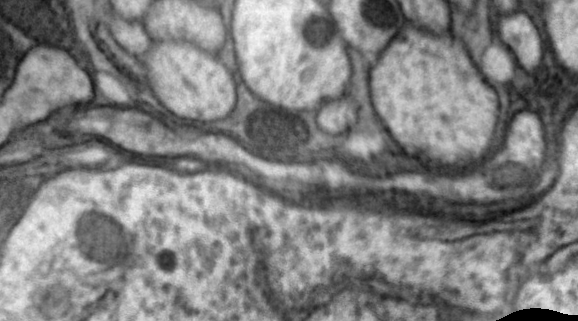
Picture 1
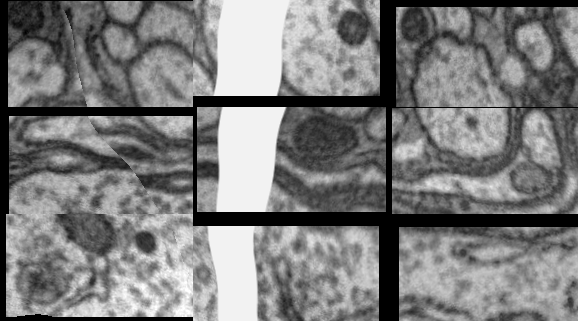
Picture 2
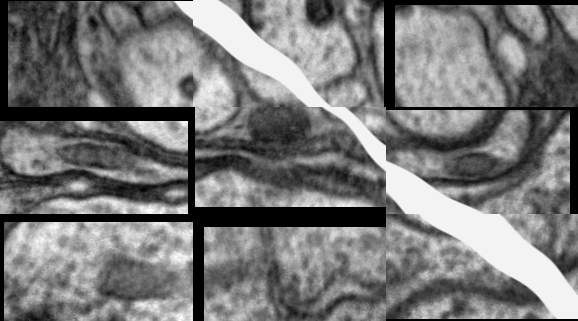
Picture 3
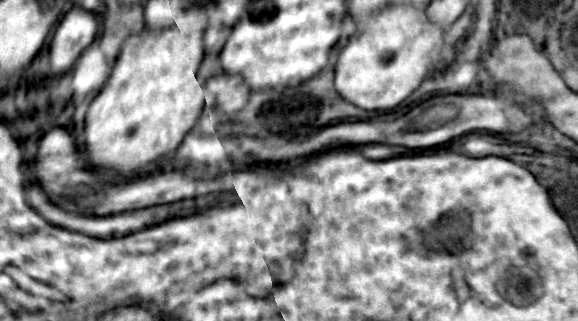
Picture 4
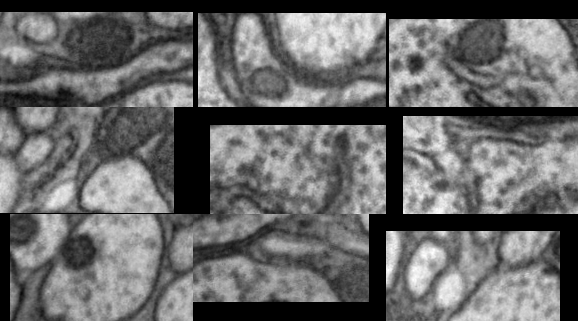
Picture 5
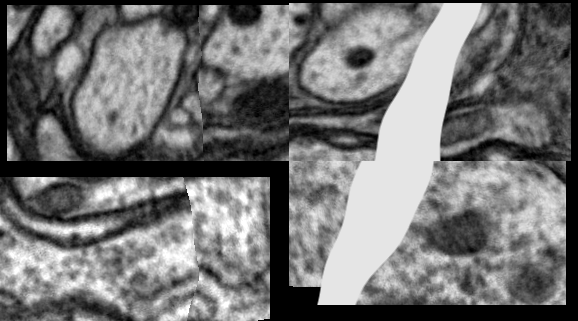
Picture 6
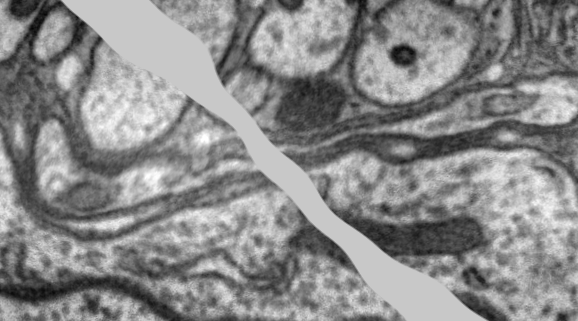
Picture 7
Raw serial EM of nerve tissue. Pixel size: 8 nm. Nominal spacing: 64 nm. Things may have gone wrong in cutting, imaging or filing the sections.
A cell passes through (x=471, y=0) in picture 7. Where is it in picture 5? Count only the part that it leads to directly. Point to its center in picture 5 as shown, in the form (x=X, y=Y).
(x=36, y=149)

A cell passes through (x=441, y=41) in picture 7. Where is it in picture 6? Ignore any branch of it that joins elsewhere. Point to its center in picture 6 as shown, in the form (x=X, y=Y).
(x=378, y=47)

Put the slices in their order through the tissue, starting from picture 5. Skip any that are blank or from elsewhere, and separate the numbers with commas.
5, 1, 2, 4, 6, 3, 7

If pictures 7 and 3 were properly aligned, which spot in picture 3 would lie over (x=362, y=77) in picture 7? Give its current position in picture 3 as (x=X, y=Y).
(x=228, y=106)

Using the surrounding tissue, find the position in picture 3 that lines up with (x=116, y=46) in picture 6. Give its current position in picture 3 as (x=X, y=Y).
(x=459, y=36)

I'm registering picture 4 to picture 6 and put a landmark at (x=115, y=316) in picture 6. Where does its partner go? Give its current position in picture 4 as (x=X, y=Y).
(x=153, y=303)

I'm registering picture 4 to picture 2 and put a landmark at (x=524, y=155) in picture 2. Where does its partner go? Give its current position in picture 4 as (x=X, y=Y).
(x=73, y=174)

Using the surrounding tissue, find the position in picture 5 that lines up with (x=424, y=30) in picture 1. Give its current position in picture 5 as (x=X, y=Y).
(x=526, y=260)

